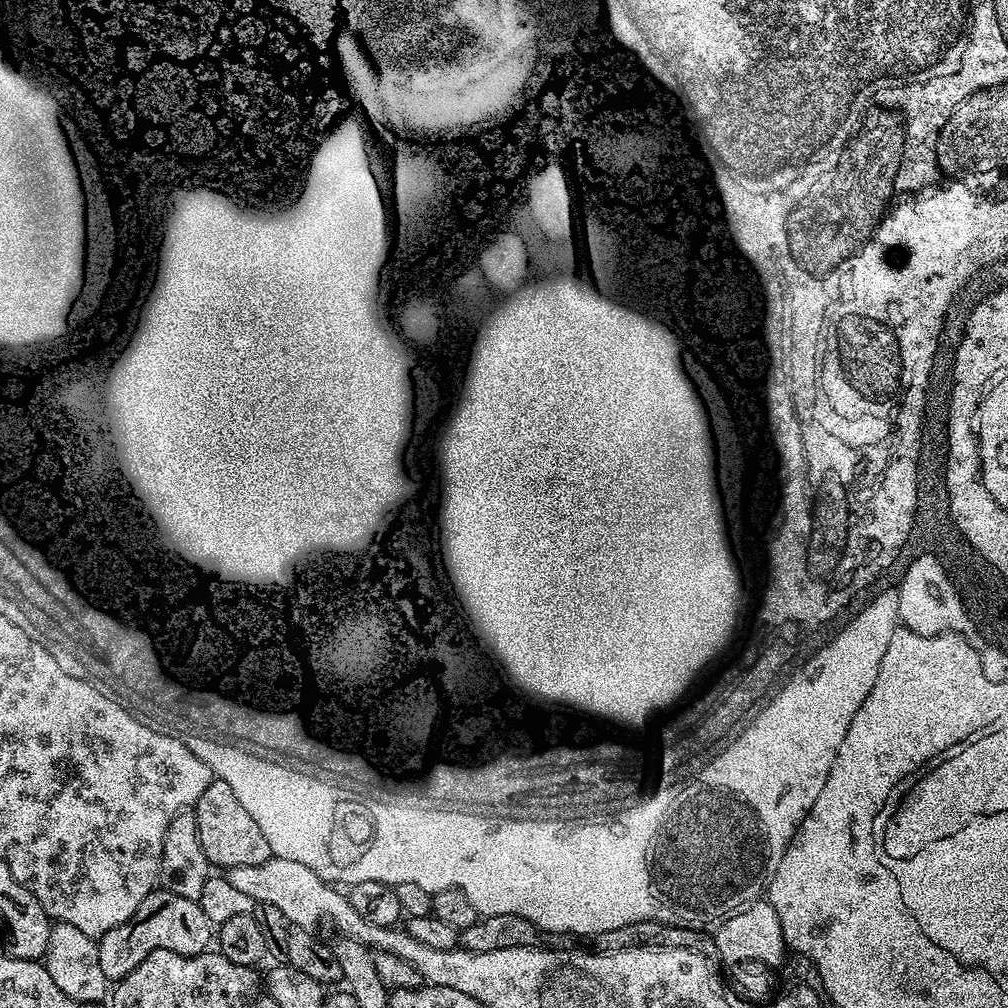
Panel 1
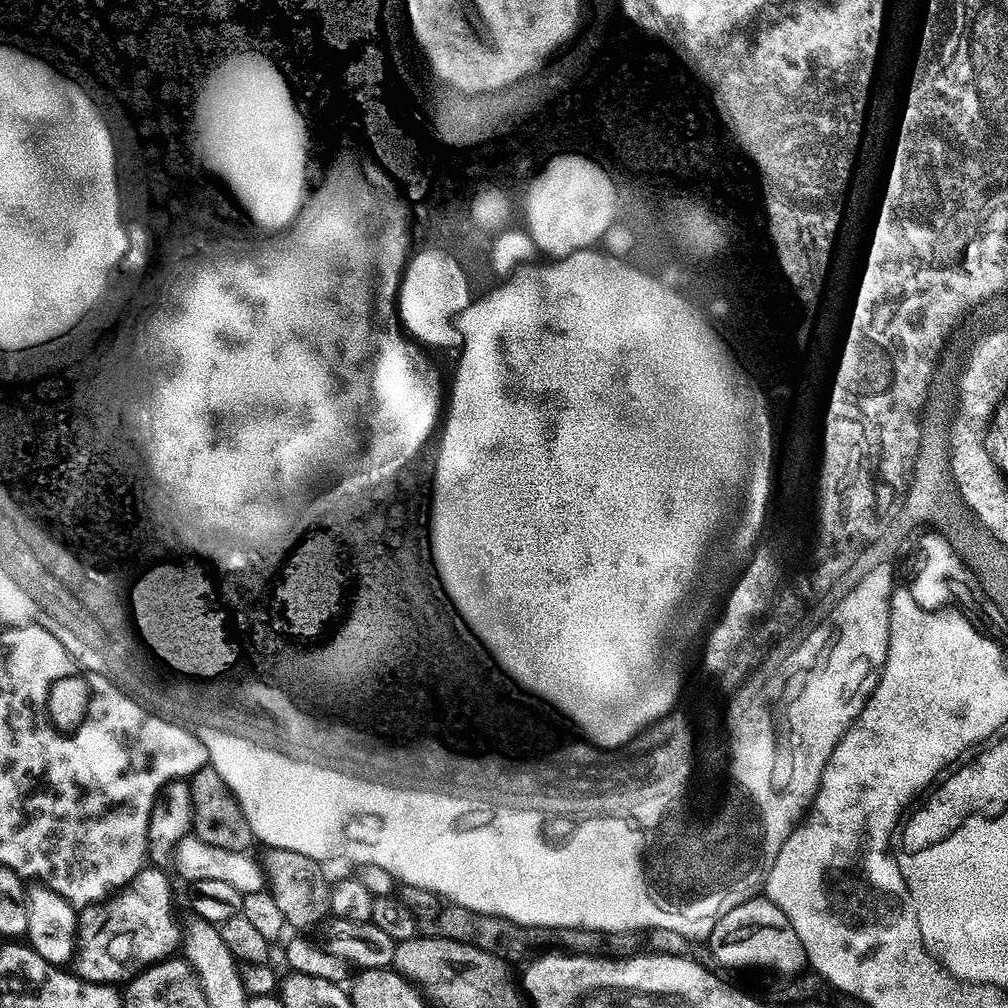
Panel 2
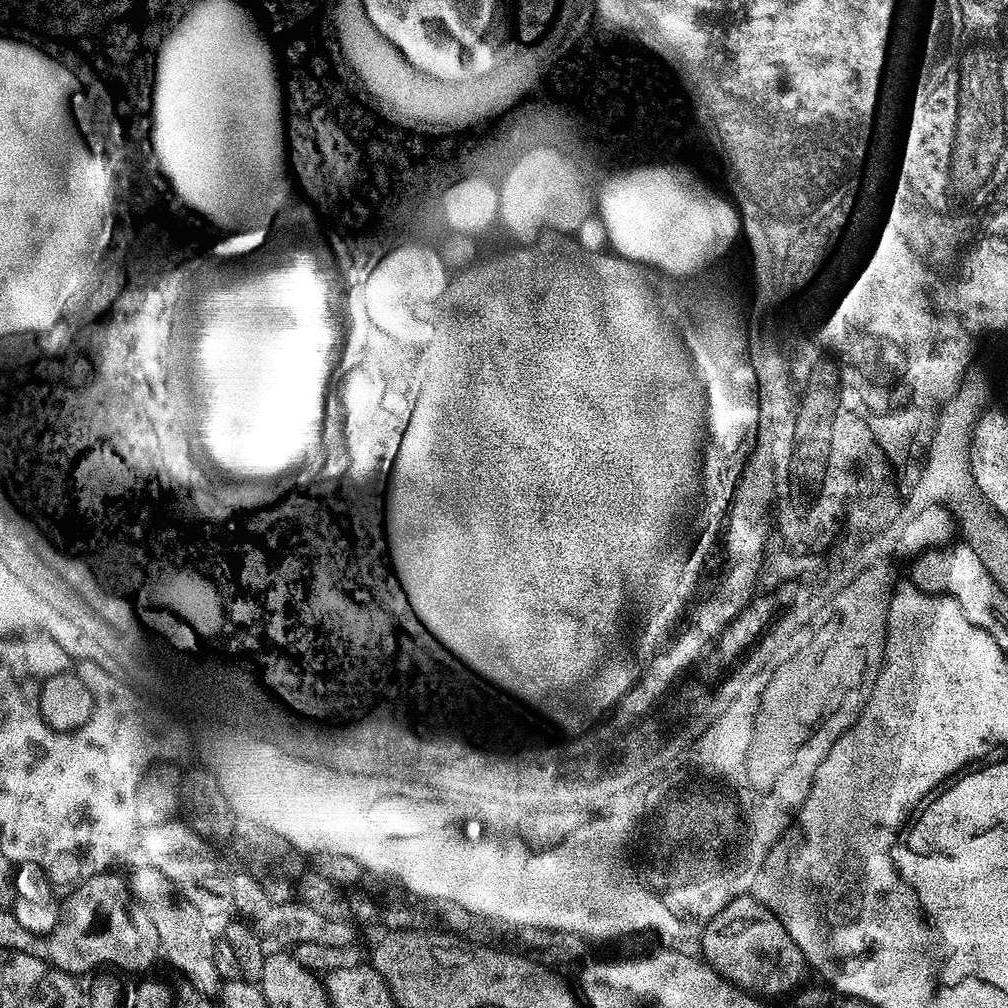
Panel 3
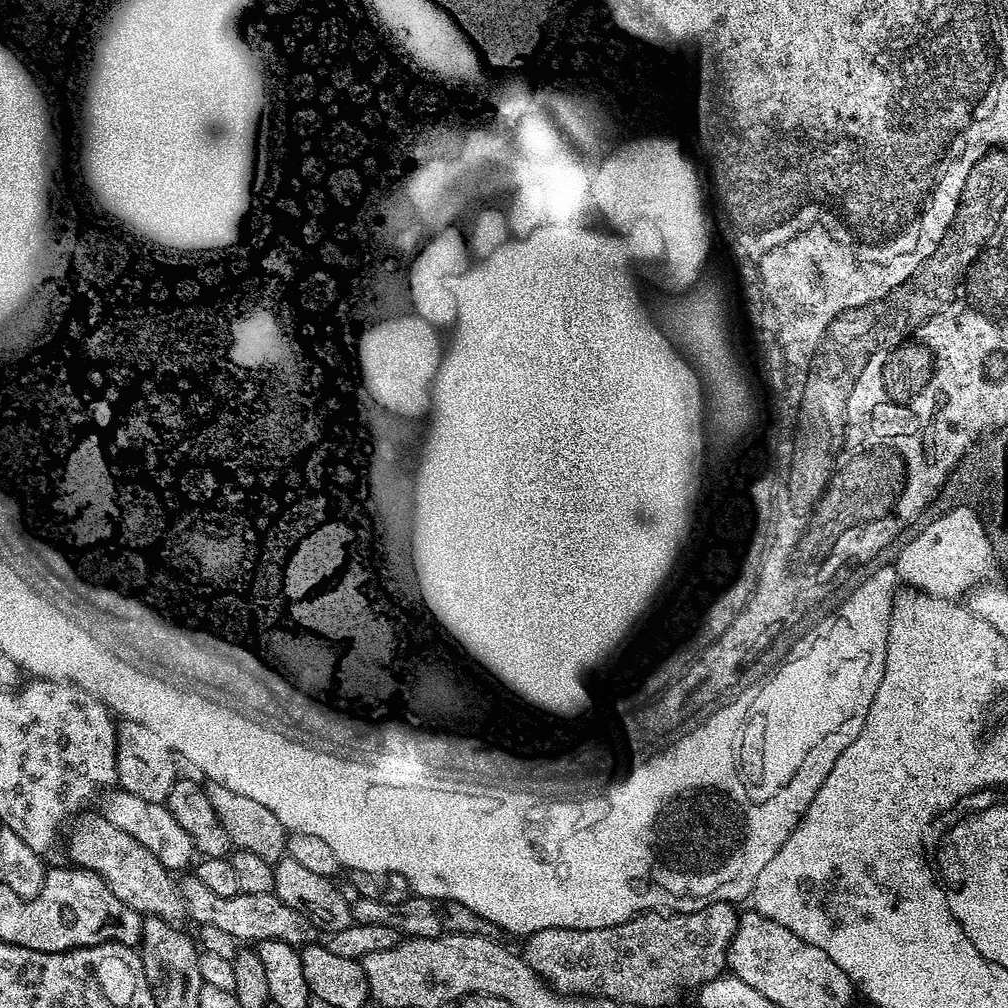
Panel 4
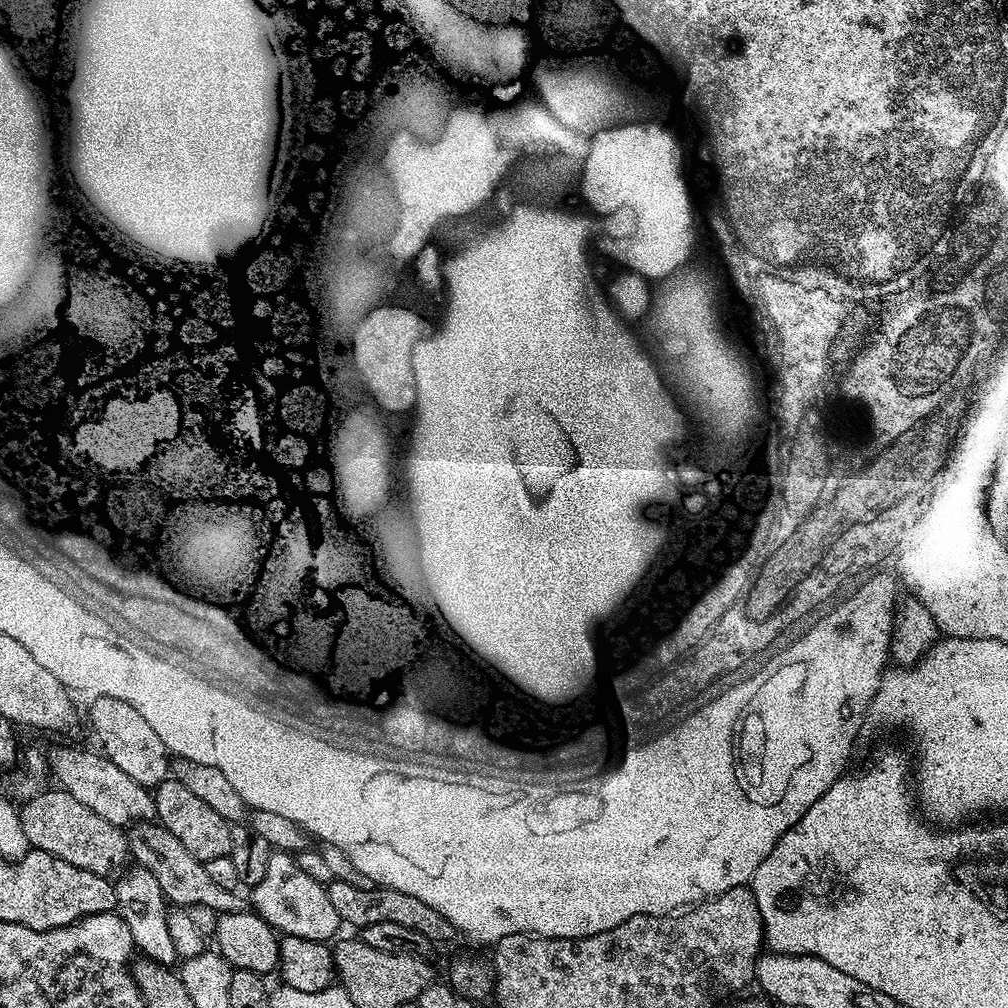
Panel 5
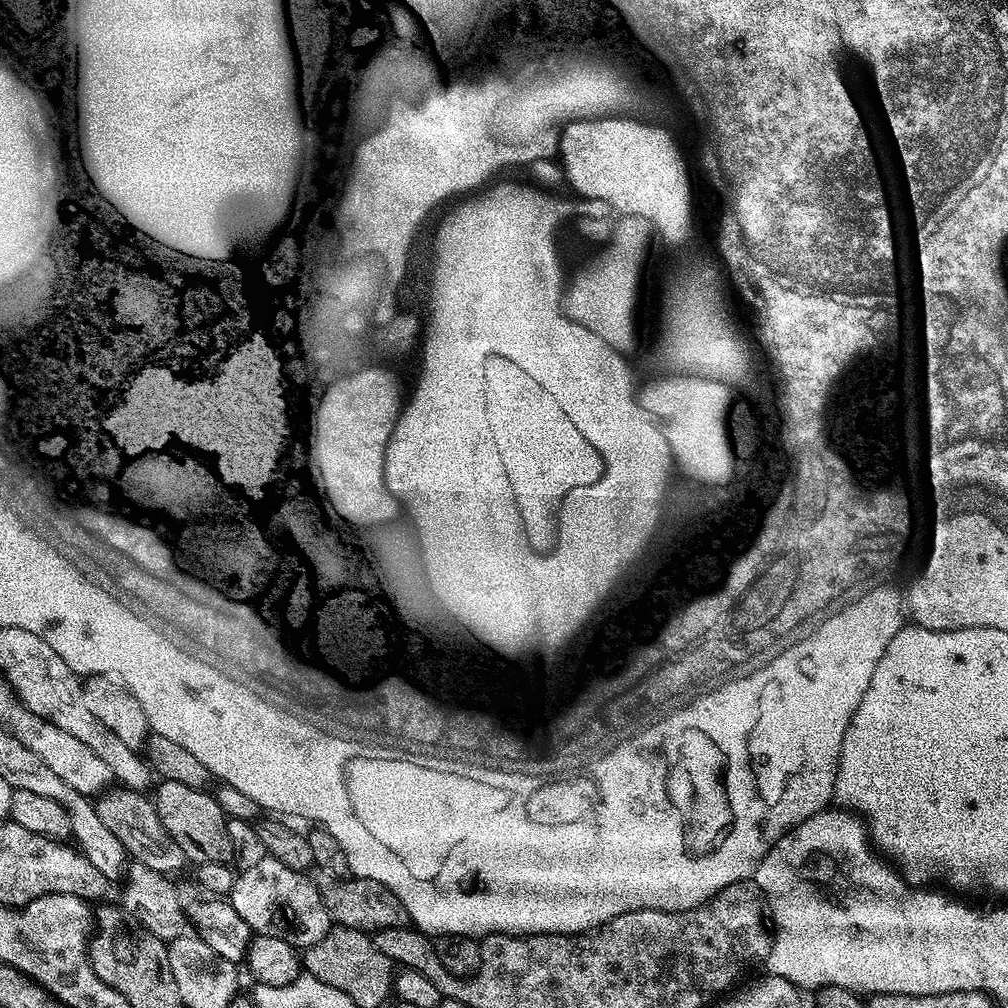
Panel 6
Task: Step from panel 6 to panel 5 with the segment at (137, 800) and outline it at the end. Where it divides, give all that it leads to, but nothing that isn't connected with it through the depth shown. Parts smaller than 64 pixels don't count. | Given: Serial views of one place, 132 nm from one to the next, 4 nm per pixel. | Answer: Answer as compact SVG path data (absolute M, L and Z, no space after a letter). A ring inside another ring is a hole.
M159 822L133 824L127 837L131 859L158 878L164 896L171 905L181 909L204 906L217 914L245 911L245 897L243 900L239 891L222 890L222 886L207 876L204 861L194 858L194 854L190 854L190 850L186 850L186 846L182 846L182 842L178 842L178 838L174 838L174 834L170 834L170 830L166 830Z

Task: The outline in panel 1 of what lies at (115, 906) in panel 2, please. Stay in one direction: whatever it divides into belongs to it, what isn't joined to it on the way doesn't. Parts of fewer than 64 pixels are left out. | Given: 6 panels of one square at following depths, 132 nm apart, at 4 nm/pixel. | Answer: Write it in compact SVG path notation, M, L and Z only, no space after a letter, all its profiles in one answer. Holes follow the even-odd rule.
M153 890L134 910L126 922L114 926L98 940L98 966L109 982L121 980L142 958L154 954L154 950L170 950L174 954L196 956L209 951L214 940L214 926L202 914L199 903L190 898L178 898L163 890Z

